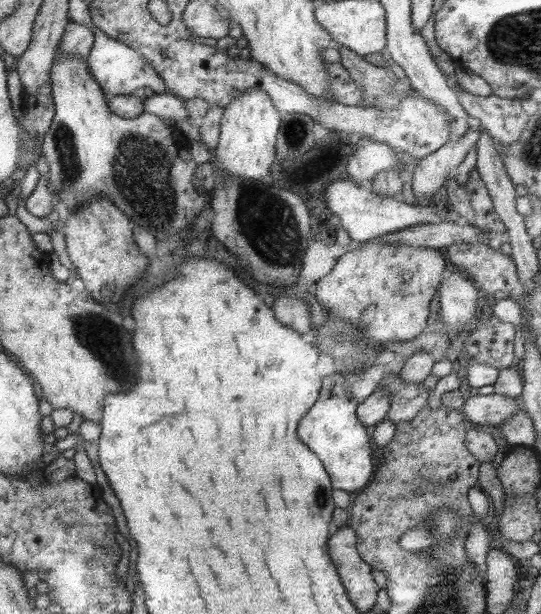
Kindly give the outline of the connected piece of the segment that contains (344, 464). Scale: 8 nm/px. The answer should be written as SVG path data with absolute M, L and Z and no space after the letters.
M329 374L322 378L319 397L298 427L299 440L316 453L316 457L320 457L332 485L346 492L359 491L372 475L372 447L363 422L356 417L357 408L358 402L352 398L349 378L343 374Z

